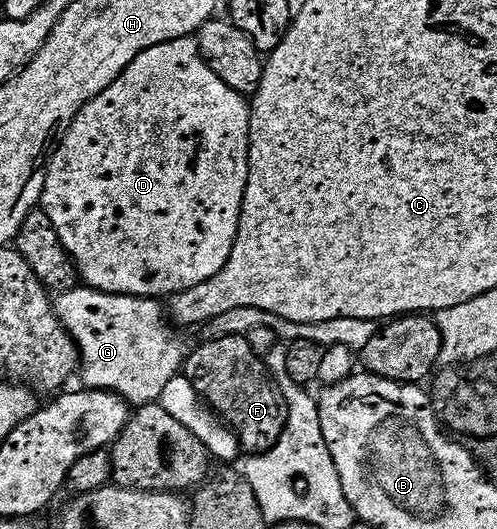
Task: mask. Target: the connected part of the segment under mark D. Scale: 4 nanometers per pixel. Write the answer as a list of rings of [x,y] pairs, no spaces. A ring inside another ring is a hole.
[[[177,38],[174,42],[162,42],[159,46],[141,51],[127,65],[123,75],[104,94],[98,94],[93,101],[83,107],[73,126],[76,134],[67,142],[67,154],[60,156],[59,163],[51,170],[51,178],[49,174],[46,179],[45,206],[47,202],[47,214],[51,217],[48,218],[49,225],[58,232],[61,244],[71,253],[71,258],[75,261],[80,279],[90,289],[99,290],[103,294],[127,294],[132,298],[163,300],[163,297],[166,299],[168,296],[181,293],[182,290],[192,290],[193,287],[210,281],[228,269],[227,261],[233,258],[233,253],[227,248],[227,238],[223,238],[223,242],[207,242],[207,246],[195,246],[195,250],[203,251],[202,254],[198,254],[196,259],[187,257],[187,182],[191,182],[191,178],[207,178],[207,170],[211,170],[211,182],[219,186],[219,198],[223,198],[223,202],[231,202],[231,206],[227,206],[231,214],[235,214],[235,206],[245,206],[245,199],[239,194],[239,190],[247,190],[249,185],[243,179],[243,158],[239,158],[239,162],[231,158],[231,166],[223,166],[223,162],[219,162],[219,178],[215,178],[215,162],[207,162],[207,106],[211,106],[211,102],[223,102],[223,106],[231,106],[231,110],[235,110],[235,118],[239,118],[239,126],[243,126],[243,130],[251,130],[248,99],[236,90],[230,90],[216,76],[213,68],[209,68],[209,64],[203,61],[198,45],[191,38]],[[223,170],[227,170],[227,174],[235,170],[235,178],[227,178]]]

